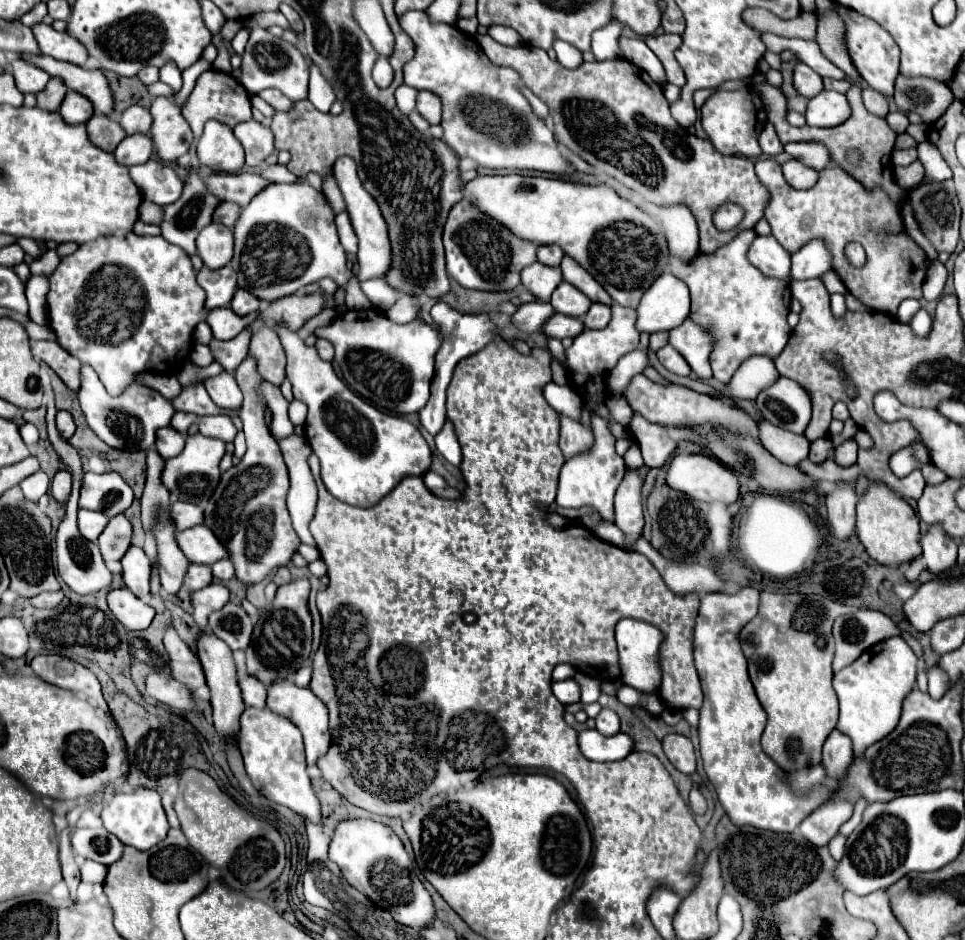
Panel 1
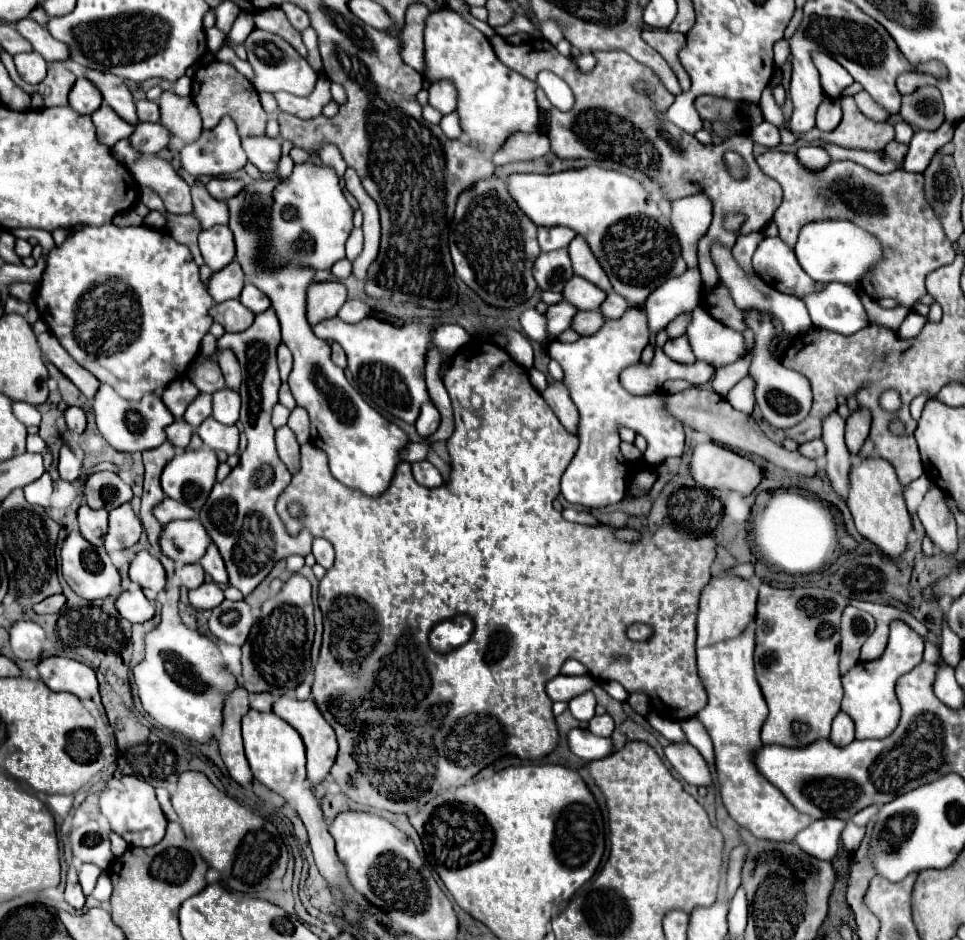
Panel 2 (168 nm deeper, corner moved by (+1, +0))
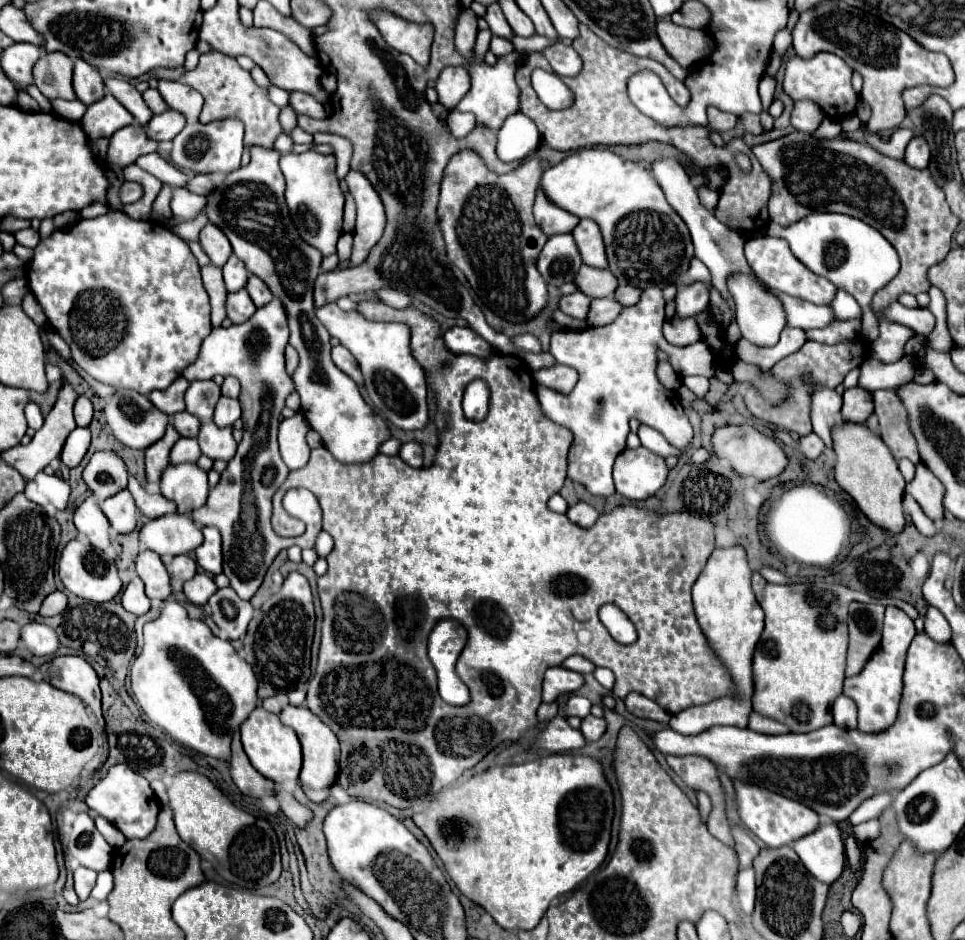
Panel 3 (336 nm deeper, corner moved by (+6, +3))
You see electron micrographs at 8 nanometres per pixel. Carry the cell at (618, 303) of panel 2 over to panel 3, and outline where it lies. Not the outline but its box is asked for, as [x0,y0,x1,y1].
[615,285,641,307]

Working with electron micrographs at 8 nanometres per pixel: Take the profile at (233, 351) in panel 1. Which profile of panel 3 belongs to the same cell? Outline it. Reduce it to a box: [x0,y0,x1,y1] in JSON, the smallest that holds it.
[221,377,239,399]

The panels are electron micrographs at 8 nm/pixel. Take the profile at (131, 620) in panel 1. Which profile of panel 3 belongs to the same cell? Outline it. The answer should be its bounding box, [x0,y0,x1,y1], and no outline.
[123,577,151,615]

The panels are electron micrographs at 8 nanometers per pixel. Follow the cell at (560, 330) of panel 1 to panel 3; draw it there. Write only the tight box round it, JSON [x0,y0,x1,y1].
[587,297,623,327]

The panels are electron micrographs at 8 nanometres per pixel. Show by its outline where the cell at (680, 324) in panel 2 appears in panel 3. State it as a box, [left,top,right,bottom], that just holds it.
[677,281,709,317]

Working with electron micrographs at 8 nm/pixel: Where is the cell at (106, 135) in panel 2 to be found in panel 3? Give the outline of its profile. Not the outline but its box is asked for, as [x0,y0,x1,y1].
[81,95,133,137]

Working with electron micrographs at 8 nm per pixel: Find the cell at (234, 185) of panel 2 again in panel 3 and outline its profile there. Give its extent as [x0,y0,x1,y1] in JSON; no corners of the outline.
[185,175,213,195]

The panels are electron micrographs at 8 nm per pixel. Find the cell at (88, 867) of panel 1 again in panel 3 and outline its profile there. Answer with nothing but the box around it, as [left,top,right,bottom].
[73,867,97,901]

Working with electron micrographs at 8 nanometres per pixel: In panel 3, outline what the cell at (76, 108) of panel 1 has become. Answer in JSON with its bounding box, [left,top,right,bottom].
[73,59,105,105]

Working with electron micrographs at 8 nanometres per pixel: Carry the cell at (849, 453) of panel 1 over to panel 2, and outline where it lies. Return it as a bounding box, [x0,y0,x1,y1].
[846,408,870,456]

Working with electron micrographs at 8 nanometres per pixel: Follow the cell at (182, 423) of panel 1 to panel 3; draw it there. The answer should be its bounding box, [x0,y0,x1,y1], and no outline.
[185,381,221,421]

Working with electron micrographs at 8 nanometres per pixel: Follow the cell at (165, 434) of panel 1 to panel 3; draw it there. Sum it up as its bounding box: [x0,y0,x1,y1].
[173,411,201,437]

